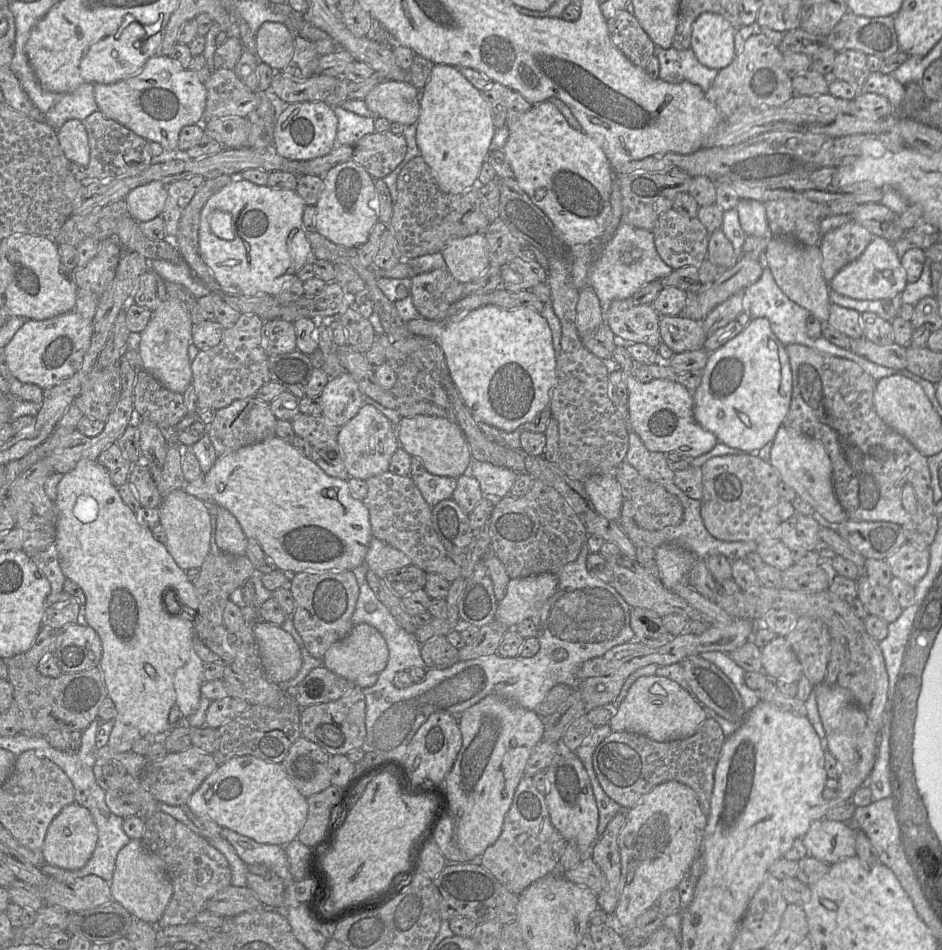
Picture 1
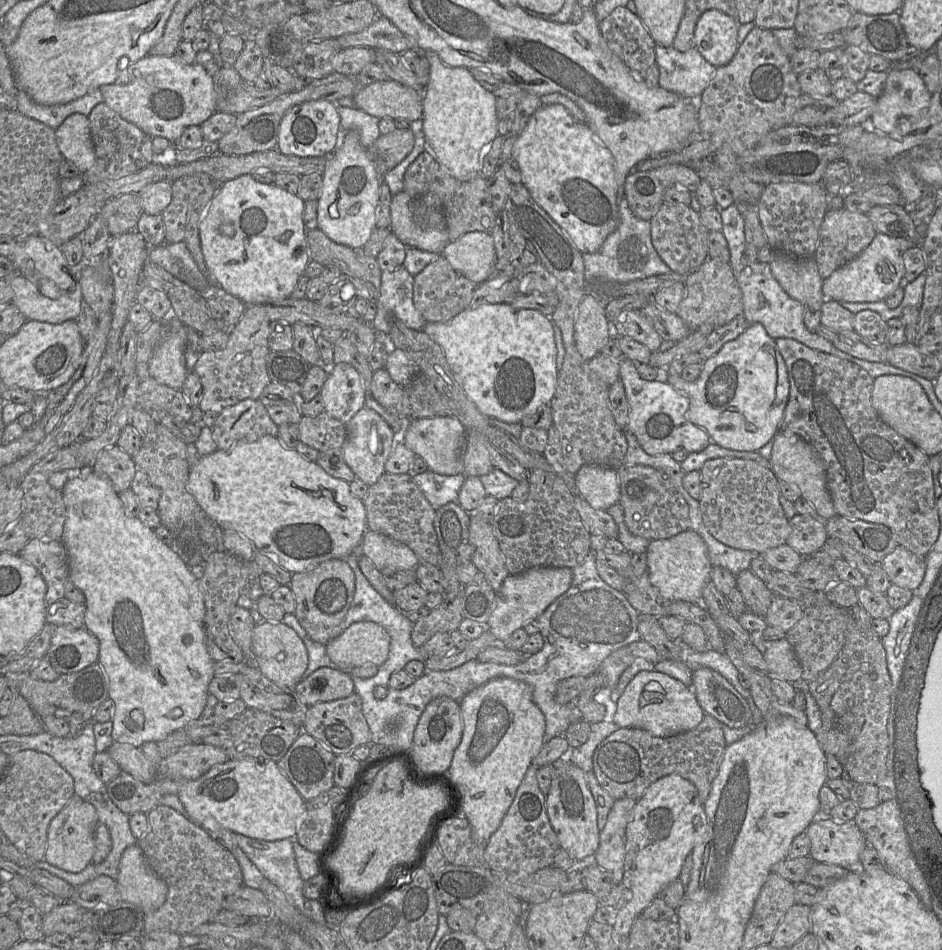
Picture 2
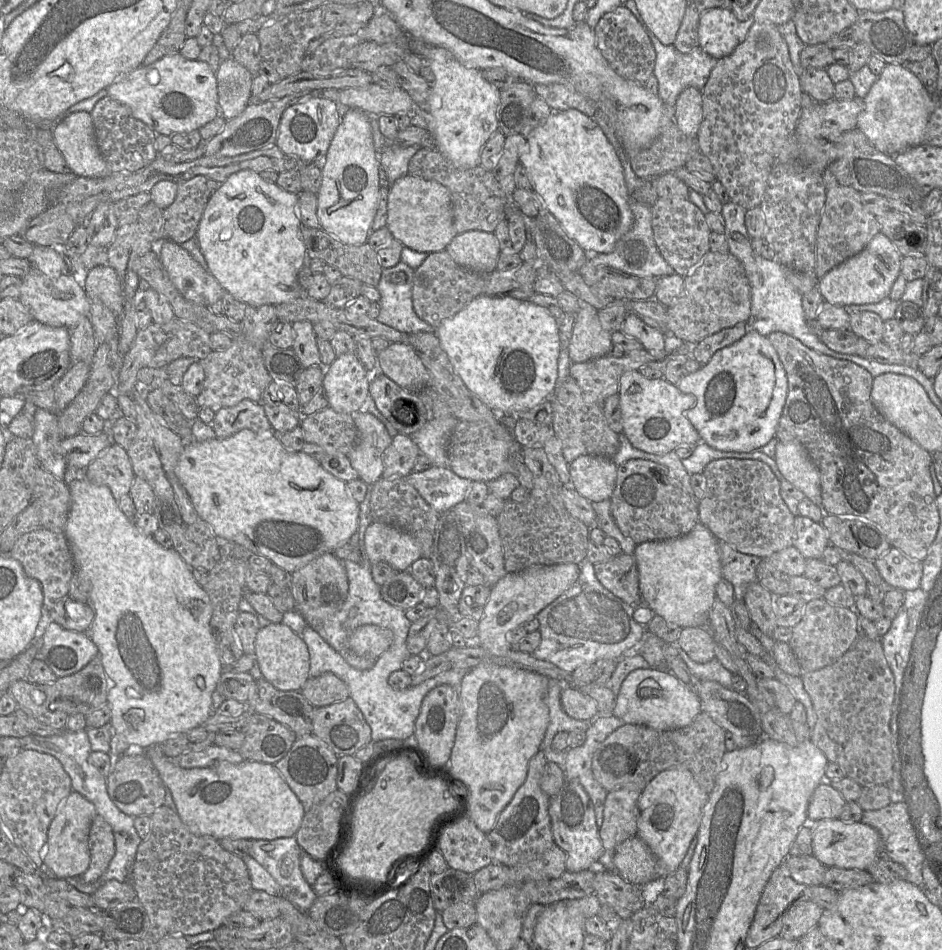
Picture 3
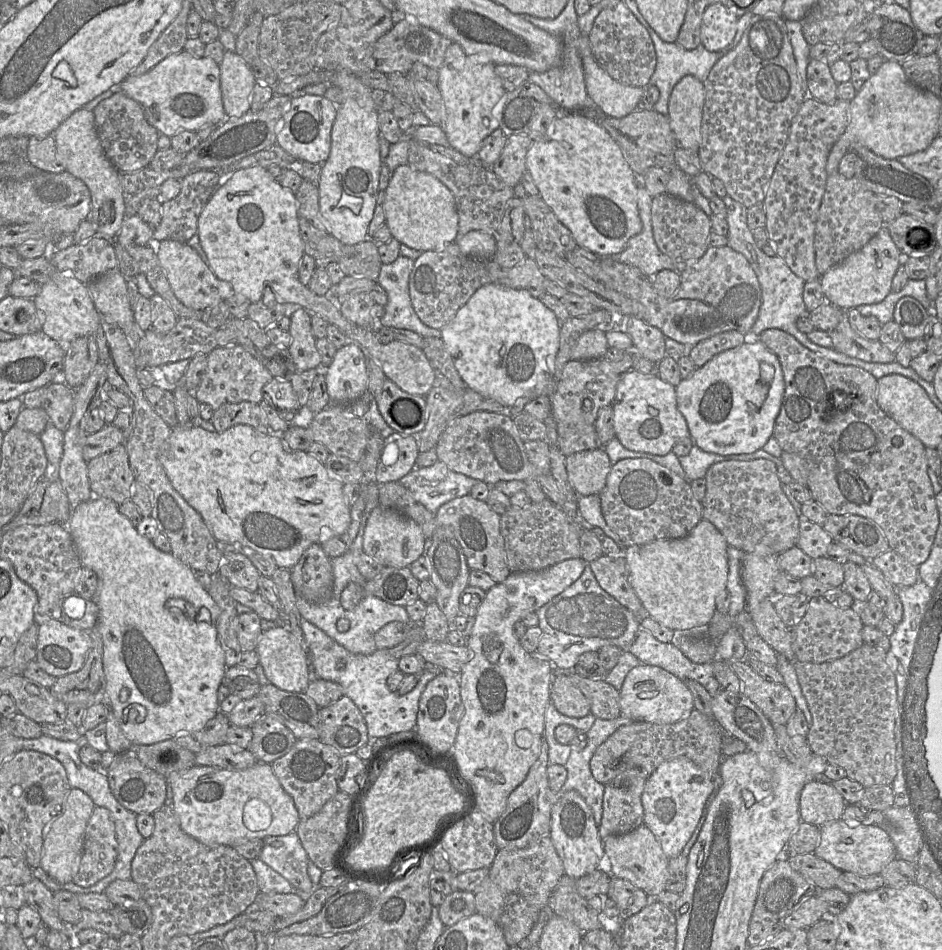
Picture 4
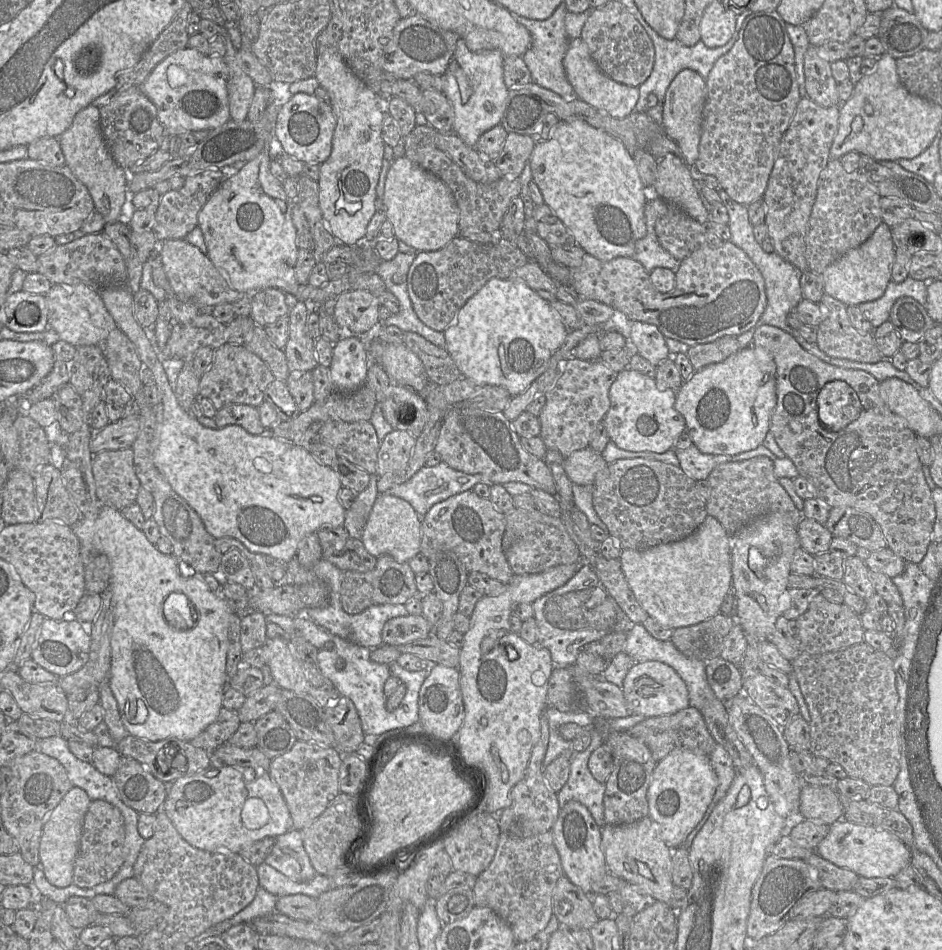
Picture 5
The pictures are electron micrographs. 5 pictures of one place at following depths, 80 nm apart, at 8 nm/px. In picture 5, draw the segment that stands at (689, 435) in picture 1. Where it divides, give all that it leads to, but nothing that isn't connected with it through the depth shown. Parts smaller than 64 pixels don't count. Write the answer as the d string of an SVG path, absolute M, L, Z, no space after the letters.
M624 369L618 373L609 390L610 408L603 422L610 437L620 449L631 452L664 453L674 449L680 434L686 431L684 417L675 409L676 391L660 389L654 378Z

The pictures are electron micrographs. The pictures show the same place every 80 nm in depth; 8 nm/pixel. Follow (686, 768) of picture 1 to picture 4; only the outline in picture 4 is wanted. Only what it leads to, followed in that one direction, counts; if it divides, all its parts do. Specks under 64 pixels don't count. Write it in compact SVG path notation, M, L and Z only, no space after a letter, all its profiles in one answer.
M693 709L688 717L672 724L633 721L620 727L597 748L591 758L590 769L593 777L605 785L627 769L639 768L650 776L661 763L686 757L714 780L723 760L722 748L723 735L716 721Z

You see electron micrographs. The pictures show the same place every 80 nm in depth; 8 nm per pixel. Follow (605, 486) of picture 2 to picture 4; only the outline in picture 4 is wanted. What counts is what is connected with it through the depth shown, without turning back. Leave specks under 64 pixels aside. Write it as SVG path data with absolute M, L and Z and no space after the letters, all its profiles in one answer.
M604 448L573 453L566 456L565 464L569 480L578 496L599 495L612 468Z

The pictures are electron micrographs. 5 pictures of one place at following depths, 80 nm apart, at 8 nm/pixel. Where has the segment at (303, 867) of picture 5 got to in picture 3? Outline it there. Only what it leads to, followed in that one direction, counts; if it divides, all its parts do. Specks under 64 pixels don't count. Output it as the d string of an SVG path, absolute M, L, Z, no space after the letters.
M296 837L250 840L249 855L281 886L282 897L300 911L309 911L317 896L302 874L301 848Z

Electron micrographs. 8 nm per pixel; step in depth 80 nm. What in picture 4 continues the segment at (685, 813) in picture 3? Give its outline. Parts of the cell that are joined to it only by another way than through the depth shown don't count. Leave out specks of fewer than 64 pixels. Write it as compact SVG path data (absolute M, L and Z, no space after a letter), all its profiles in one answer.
M676 757L661 763L648 777L641 797L643 824L655 835L669 859L682 853L713 789L713 779L686 757Z

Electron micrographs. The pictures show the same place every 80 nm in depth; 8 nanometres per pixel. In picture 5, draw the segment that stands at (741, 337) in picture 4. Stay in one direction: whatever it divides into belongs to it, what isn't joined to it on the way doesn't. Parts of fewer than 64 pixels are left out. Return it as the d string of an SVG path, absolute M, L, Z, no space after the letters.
M723 336L715 341L689 348L687 356L695 371L712 363L724 361L740 349L736 336Z

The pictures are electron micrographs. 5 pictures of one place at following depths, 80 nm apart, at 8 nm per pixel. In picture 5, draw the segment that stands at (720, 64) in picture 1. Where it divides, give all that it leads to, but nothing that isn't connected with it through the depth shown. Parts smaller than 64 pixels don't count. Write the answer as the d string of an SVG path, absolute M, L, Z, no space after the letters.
M713 1L704 10L700 33L701 41L708 48L718 48L727 44L736 29L737 15L722 2Z

